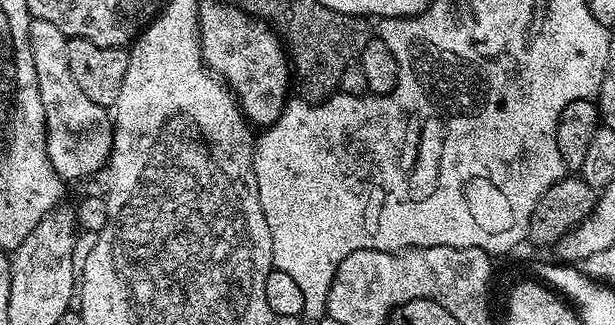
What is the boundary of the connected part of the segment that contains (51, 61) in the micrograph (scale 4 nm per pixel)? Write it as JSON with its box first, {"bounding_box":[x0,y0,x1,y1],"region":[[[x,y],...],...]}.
{"bounding_box":[28,19,113,183],"region":[[[46,19],[28,22],[28,41],[32,44],[34,71],[38,77],[38,91],[44,108],[44,150],[54,171],[68,183],[78,177],[88,177],[105,168],[112,154],[113,118],[105,106],[94,103],[74,83],[66,63],[68,38],[54,23]]]}

